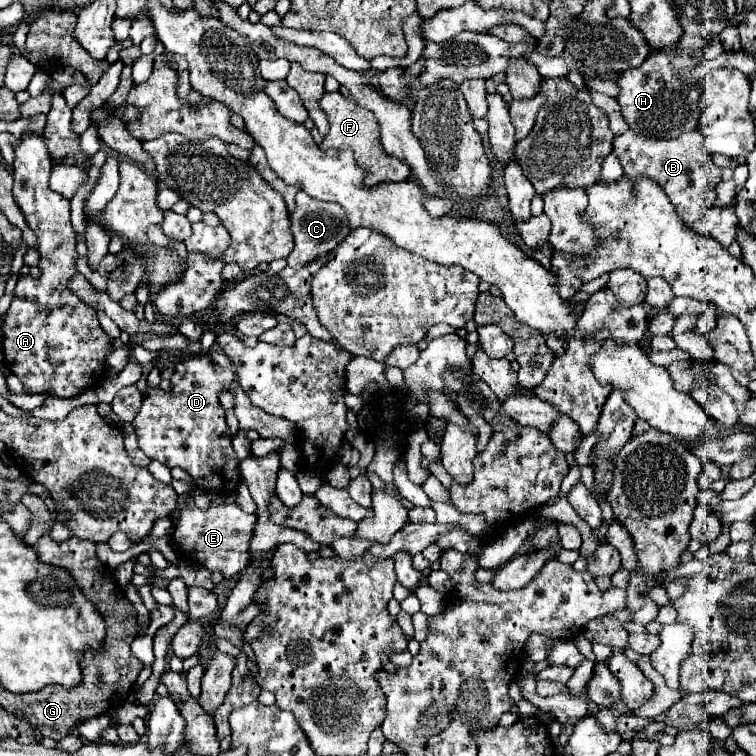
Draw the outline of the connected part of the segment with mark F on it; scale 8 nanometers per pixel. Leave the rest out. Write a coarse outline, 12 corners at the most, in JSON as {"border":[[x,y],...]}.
{"border":[[325,93],[329,119],[321,149],[351,149],[363,185],[409,179],[409,167],[383,151],[371,111]]}

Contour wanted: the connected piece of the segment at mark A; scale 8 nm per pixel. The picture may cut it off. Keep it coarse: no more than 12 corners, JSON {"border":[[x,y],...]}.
{"border":[[43,135],[15,147],[13,197],[39,239],[1,325],[27,393],[105,379],[111,339],[65,289],[77,239]]}

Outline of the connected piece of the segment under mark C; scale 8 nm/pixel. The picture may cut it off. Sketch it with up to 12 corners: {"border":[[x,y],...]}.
{"border":[[297,195],[289,213],[299,269],[351,231],[339,205]]}

